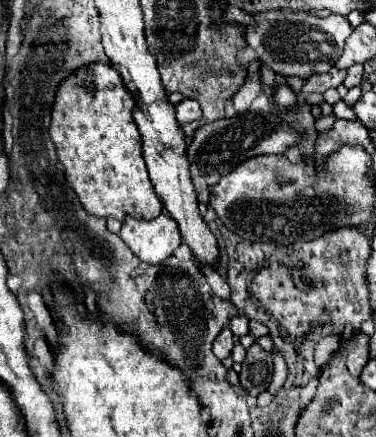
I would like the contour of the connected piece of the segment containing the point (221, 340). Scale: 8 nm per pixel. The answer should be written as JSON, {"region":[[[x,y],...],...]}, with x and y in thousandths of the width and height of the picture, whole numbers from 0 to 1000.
{"region":[[[596,748],[596,757],[574,771],[564,803],[569,803],[569,812],[590,826],[590,822],[601,822],[601,817],[617,812],[617,789],[622,789],[622,785],[617,785],[617,757],[612,757],[606,748]]]}

